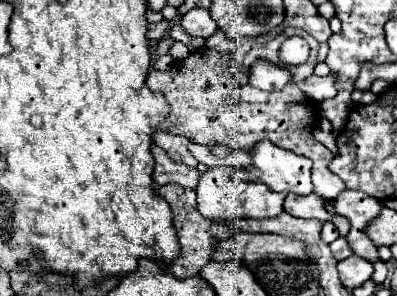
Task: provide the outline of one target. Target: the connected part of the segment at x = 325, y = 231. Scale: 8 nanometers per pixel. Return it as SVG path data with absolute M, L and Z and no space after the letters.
M327 221L324 223L321 231L322 240L330 244L339 237L339 232L332 221Z

